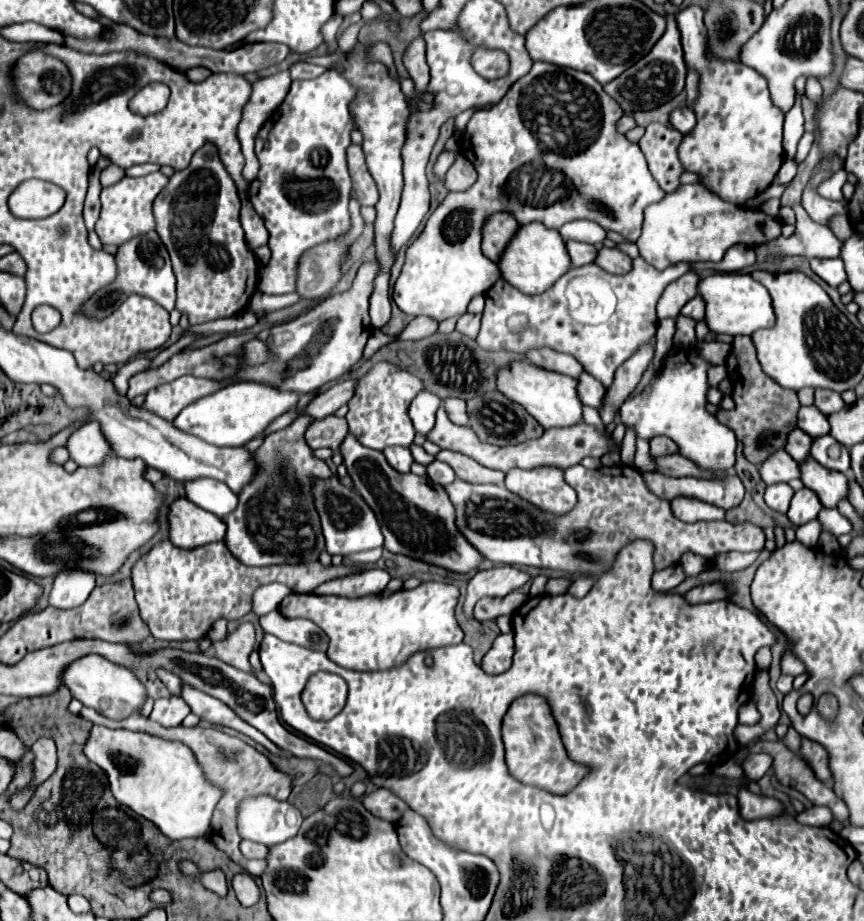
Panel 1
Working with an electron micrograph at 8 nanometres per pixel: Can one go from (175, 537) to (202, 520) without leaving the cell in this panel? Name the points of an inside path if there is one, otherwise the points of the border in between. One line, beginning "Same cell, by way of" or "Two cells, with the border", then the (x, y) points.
Same cell, by way of (188, 518)

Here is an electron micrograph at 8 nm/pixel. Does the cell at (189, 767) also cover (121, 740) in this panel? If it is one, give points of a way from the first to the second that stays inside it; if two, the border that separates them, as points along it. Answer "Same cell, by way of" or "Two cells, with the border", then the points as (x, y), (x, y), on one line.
Same cell, by way of (155, 760)

